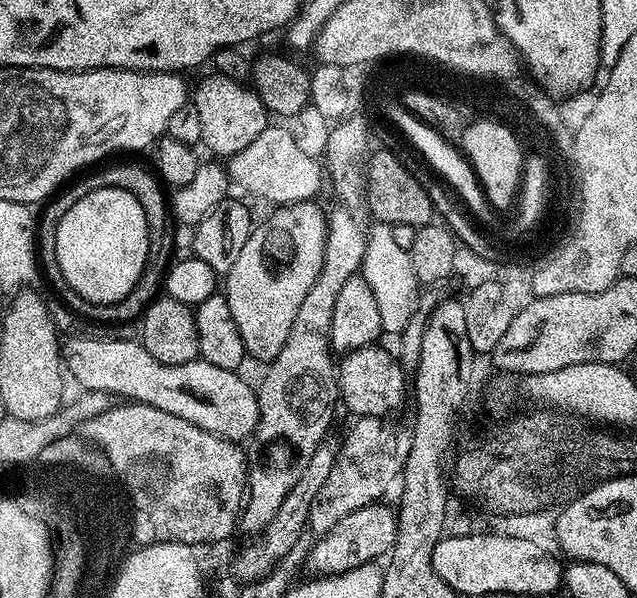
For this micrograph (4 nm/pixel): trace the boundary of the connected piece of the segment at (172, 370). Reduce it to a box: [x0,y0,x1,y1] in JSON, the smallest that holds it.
[63,335,257,443]

